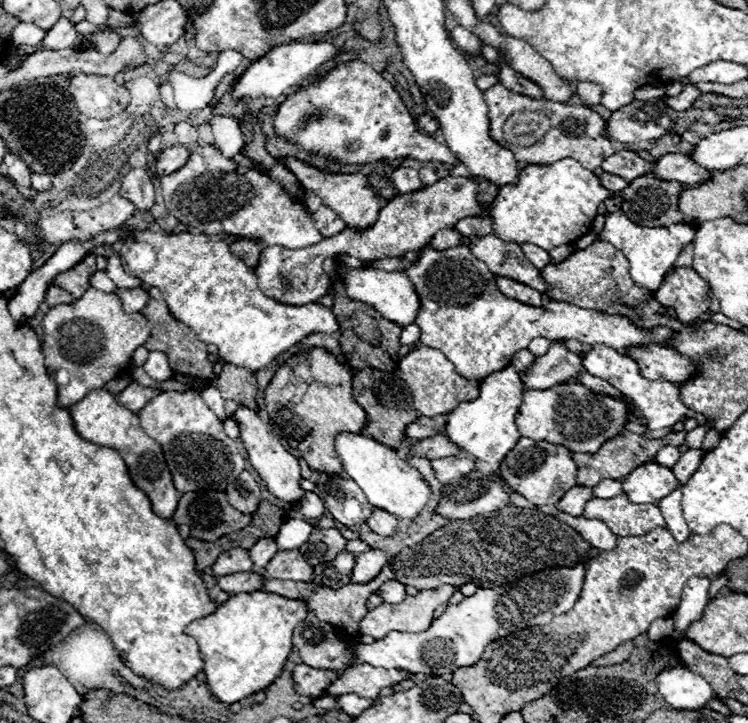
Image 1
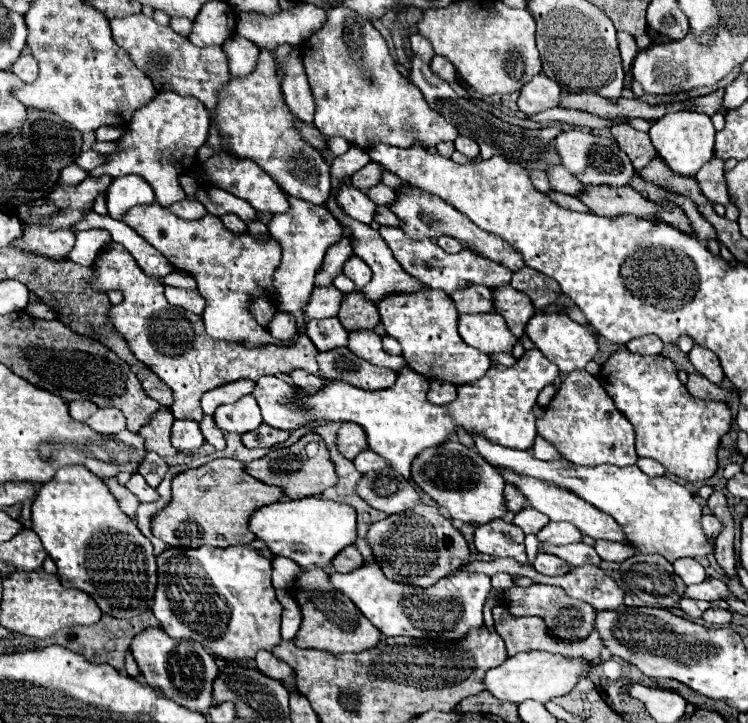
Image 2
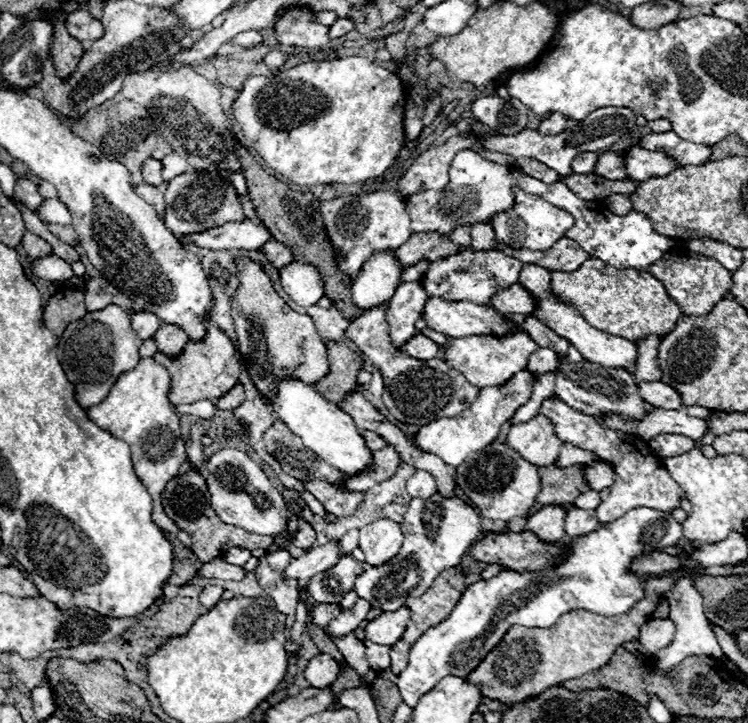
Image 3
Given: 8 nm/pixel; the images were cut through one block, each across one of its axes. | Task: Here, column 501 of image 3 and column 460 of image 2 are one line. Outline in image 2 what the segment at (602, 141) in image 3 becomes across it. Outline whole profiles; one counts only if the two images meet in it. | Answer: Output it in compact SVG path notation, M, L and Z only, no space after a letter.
M458 136L458 138L454 140L454 144L456 144L456 150L458 150L458 152L462 152L464 156L468 156L468 158L476 158L476 156L480 154L478 144L476 144L474 140L466 138L466 136Z

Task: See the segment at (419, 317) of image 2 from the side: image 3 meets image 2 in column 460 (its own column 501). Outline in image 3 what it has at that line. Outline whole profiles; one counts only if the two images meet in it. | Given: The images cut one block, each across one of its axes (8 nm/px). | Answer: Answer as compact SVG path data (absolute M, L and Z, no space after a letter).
M516 332L510 338L494 338L494 336L466 336L466 338L452 338L448 352L444 352L444 360L462 372L468 382L474 386L500 386L508 382L516 372L524 370L528 364L528 356L538 348L538 344L528 338L526 332Z

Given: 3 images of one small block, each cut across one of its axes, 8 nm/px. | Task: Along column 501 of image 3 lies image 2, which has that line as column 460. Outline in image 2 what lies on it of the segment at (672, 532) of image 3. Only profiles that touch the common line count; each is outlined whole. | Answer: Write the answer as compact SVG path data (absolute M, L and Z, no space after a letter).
M380 566L356 568L350 574L330 574L330 586L344 592L356 608L384 634L384 636L412 636L412 638L436 638L444 642L462 640L470 628L484 626L482 608L488 592L492 590L490 576L486 574L464 574L442 578L434 586L418 588L388 580Z

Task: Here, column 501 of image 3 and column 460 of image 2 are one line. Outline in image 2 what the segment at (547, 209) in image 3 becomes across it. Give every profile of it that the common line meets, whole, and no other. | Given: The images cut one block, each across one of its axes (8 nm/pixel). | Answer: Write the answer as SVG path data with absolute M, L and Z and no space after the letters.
M400 188L396 192L396 202L390 204L390 210L402 220L402 230L410 236L410 238L440 238L440 236L452 236L462 240L462 246L488 258L494 262L504 264L506 268L510 268L512 272L520 270L524 266L522 256L510 248L510 244L506 244L502 238L498 240L496 236L490 236L490 232L484 232L480 228L476 228L470 220L464 218L464 214L456 212L452 206L444 204L444 200L440 200L438 196L428 196L428 192L420 190L420 188Z

